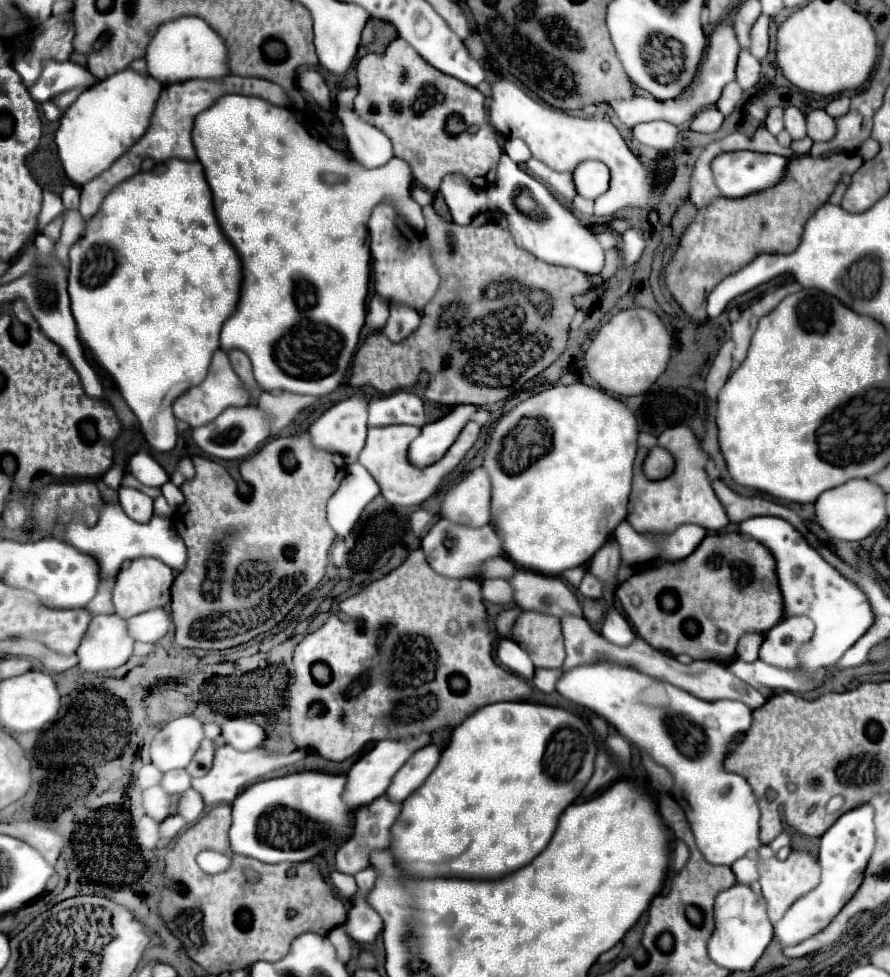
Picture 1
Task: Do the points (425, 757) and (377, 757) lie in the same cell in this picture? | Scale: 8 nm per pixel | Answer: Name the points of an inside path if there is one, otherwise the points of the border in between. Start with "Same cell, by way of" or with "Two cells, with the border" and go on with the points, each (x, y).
Two cells, with the border (385, 795), (394, 774), (407, 762), (407, 759), (411, 758), (415, 751), (430, 743)

